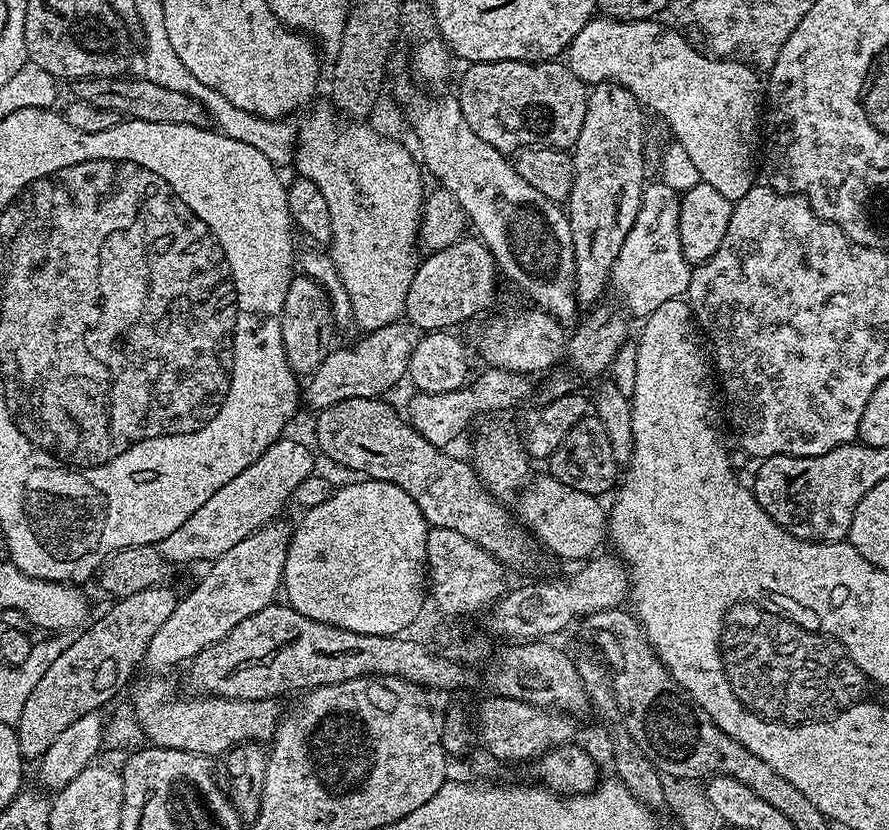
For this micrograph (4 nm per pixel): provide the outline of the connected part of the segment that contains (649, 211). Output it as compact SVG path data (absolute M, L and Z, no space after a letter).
M662 182L655 183L645 183L637 220L626 235L610 277L610 292L625 304L623 307L633 317L639 318L658 310L662 302L681 299L688 291L693 270L686 254L682 254L682 242L678 238L681 193Z

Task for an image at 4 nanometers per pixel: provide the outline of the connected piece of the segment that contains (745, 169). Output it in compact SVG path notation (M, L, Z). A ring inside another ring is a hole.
M593 18L586 26L582 26L582 30L578 30L578 34L572 40L572 44L566 53L568 68L583 84L593 86L612 81L616 84L621 84L626 90L630 90L630 93L634 94L634 98L649 113L651 111L657 112L668 123L669 130L676 135L673 136L675 143L680 144L682 150L686 150L686 155L690 158L690 162L694 162L694 167L698 170L701 181L710 186L714 186L714 190L718 190L718 194L722 194L722 198L733 202L740 200L742 194L746 194L746 190L750 190L758 180L758 133L762 128L762 109L766 104L766 88L762 83L761 73L753 65L747 62L741 62L736 58L717 58L712 54L703 56L682 33L675 32L674 29L667 28L664 24L659 24L660 22L656 18L651 20L609 20L607 18Z

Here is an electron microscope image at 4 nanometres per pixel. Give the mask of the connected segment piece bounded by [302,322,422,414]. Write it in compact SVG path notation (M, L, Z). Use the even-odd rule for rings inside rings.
M397 322L361 335L361 340L353 348L333 347L332 353L322 362L322 366L318 366L318 370L314 370L303 385L303 407L305 409L308 407L312 414L319 414L338 402L346 402L346 398L383 397L385 395L383 392L387 388L394 387L400 379L403 381L407 377L410 354L414 354L414 346L418 346L421 335L420 329L413 326L413 324Z

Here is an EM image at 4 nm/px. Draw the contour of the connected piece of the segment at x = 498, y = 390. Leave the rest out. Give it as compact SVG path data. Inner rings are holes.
M487 367L484 372L471 379L469 386L456 391L447 391L441 394L416 392L408 404L406 418L412 428L432 445L449 447L456 438L460 437L473 422L480 417L491 414L502 414L504 410L516 407L532 392L533 380L529 375L520 372L506 371L504 368Z

